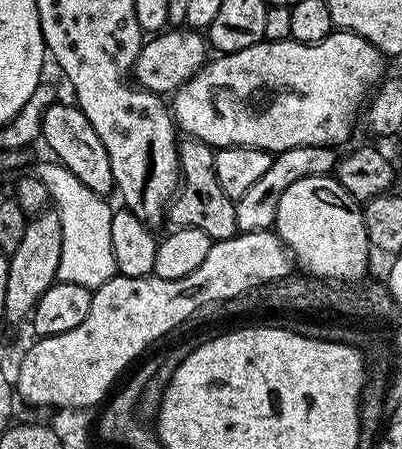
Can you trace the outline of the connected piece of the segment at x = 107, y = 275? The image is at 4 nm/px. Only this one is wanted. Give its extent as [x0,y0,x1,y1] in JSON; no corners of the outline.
[34,163,118,289]

